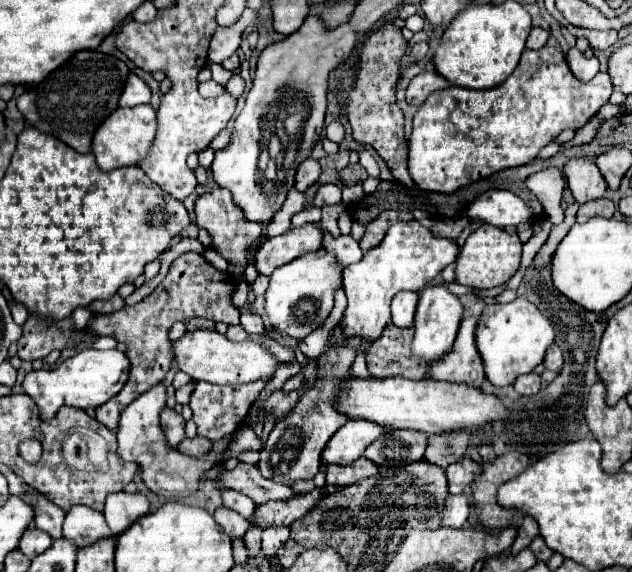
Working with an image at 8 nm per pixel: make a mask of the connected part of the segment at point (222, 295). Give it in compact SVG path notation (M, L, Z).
M182 253L170 265L170 271L168 271L166 279L148 297L144 297L140 303L136 303L134 307L122 307L120 311L110 313L110 315L94 315L88 321L86 329L96 333L98 337L100 335L108 335L108 337L114 337L116 341L124 343L126 345L126 357L130 359L130 375L128 375L126 385L122 387L122 391L116 397L112 397L108 403L104 403L102 407L96 409L96 419L102 421L102 425L106 425L110 431L116 431L118 417L120 417L122 409L128 407L140 393L148 391L152 385L156 385L156 383L160 383L164 379L164 375L168 373L168 369L172 365L172 359L174 359L172 357L172 341L170 341L168 333L170 333L170 327L176 321L188 321L192 317L204 317L204 319L212 319L212 321L222 321L226 325L238 325L240 323L240 315L238 315L238 309L230 301L232 291L234 291L234 285L230 281L228 273L216 271L200 253Z

